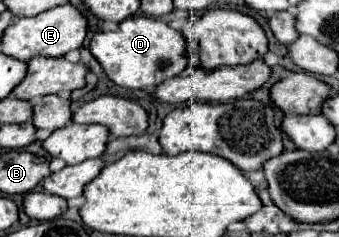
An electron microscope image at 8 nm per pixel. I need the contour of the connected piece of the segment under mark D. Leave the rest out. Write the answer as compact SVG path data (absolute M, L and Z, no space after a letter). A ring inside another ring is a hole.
M130 16L118 24L116 30L96 32L90 42L90 52L102 64L106 76L126 90L156 90L162 82L180 76L190 64L186 36L170 28L162 18Z

